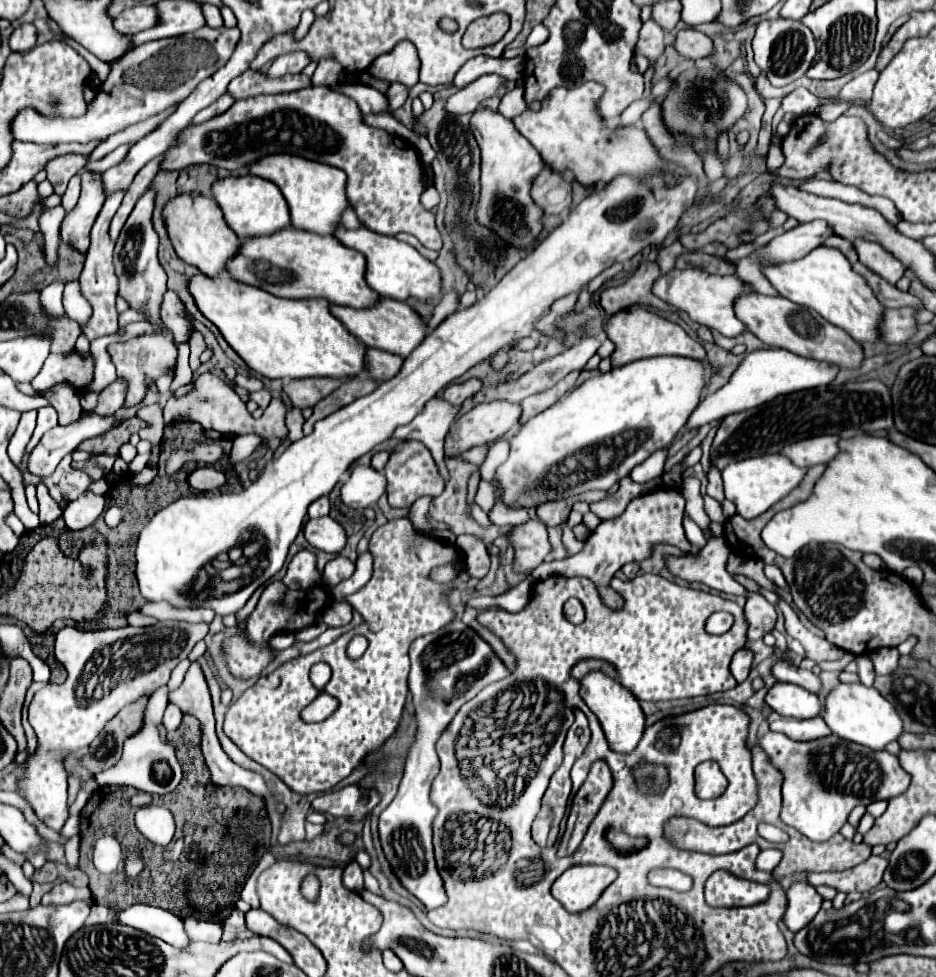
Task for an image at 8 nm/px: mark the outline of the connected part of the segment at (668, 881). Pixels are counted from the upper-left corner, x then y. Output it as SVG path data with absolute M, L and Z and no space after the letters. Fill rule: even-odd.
M654 868L650 874L648 874L648 882L652 886L658 886L658 888L670 888L670 890L676 890L676 892L684 892L684 890L690 890L692 886L692 878L678 872L678 870L672 870L672 868Z

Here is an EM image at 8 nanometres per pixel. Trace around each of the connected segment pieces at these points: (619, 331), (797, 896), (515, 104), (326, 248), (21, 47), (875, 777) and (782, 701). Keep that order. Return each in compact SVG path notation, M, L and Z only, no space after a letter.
M638 306L620 310L614 316L610 316L604 332L606 332L608 340L612 340L612 344L614 344L614 352L610 356L614 368L640 360L640 358L650 358L650 356L686 356L686 358L698 358L698 360L706 362L704 348L696 340L692 340L678 324L666 320L664 316L660 316L656 312L650 312L650 310L644 310Z
M792 882L788 888L788 910L784 914L784 924L788 930L802 930L820 910L822 898L814 886L808 882Z
M516 86L514 90L510 90L510 92L504 94L504 98L502 98L500 106L498 106L498 112L502 116L506 116L506 118L512 118L512 116L520 114L526 108L528 108L528 104L524 100L524 88L522 86Z
M294 226L278 232L270 238L244 238L238 254L226 264L226 272L234 280L258 286L278 298L326 298L352 308L376 304L378 294L364 280L366 258L360 252L346 248L332 234L310 234Z
M22 24L20 28L16 28L10 36L10 48L14 52L28 52L34 48L38 38L38 32L34 28L34 24Z
M768 732L758 740L758 746L766 750L774 766L784 774L780 818L816 842L832 838L856 804L888 800L910 786L910 774L902 770L896 756L886 750L866 750L866 746L840 740L834 734L812 742L796 742L784 734Z
M776 682L766 694L766 704L780 716L814 718L822 714L822 704L816 694L788 682Z

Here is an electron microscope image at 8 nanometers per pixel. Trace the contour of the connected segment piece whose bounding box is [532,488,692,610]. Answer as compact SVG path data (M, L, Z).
M664 488L664 490L656 490L652 494L644 494L634 498L628 508L610 520L602 520L598 524L598 528L590 534L590 538L586 540L586 546L582 552L568 556L564 560L556 560L556 562L544 562L540 564L534 572L532 578L534 580L544 580L552 574L560 574L560 576L586 576L588 580L592 580L600 592L602 602L614 610L622 608L623 599L610 587L610 581L614 578L614 574L628 562L640 562L644 558L650 556L652 546L658 542L664 544L672 544L676 548L680 548L682 552L690 552L692 546L684 536L684 528L682 528L682 516L684 516L684 498L680 494L680 490L676 488Z

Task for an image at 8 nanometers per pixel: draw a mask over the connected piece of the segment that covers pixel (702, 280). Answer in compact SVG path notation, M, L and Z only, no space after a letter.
M672 268L670 272L662 274L652 286L654 296L674 306L676 310L686 312L694 322L708 326L710 330L718 330L724 336L738 336L746 330L746 326L734 316L734 300L744 292L750 292L750 288L736 276L708 274L698 268L686 268L686 270Z

